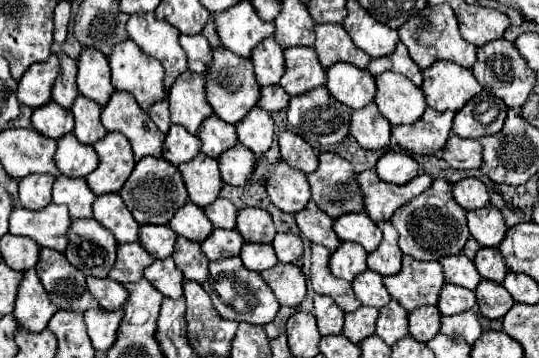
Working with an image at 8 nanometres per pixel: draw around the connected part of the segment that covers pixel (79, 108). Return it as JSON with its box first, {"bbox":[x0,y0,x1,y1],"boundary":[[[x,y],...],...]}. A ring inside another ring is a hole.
{"bbox":[70,94,106,144],"boundary":[[[78,94],[70,110],[76,120],[74,134],[82,144],[94,144],[96,140],[106,136],[106,128],[100,122],[100,110],[102,110],[100,104]]]}

